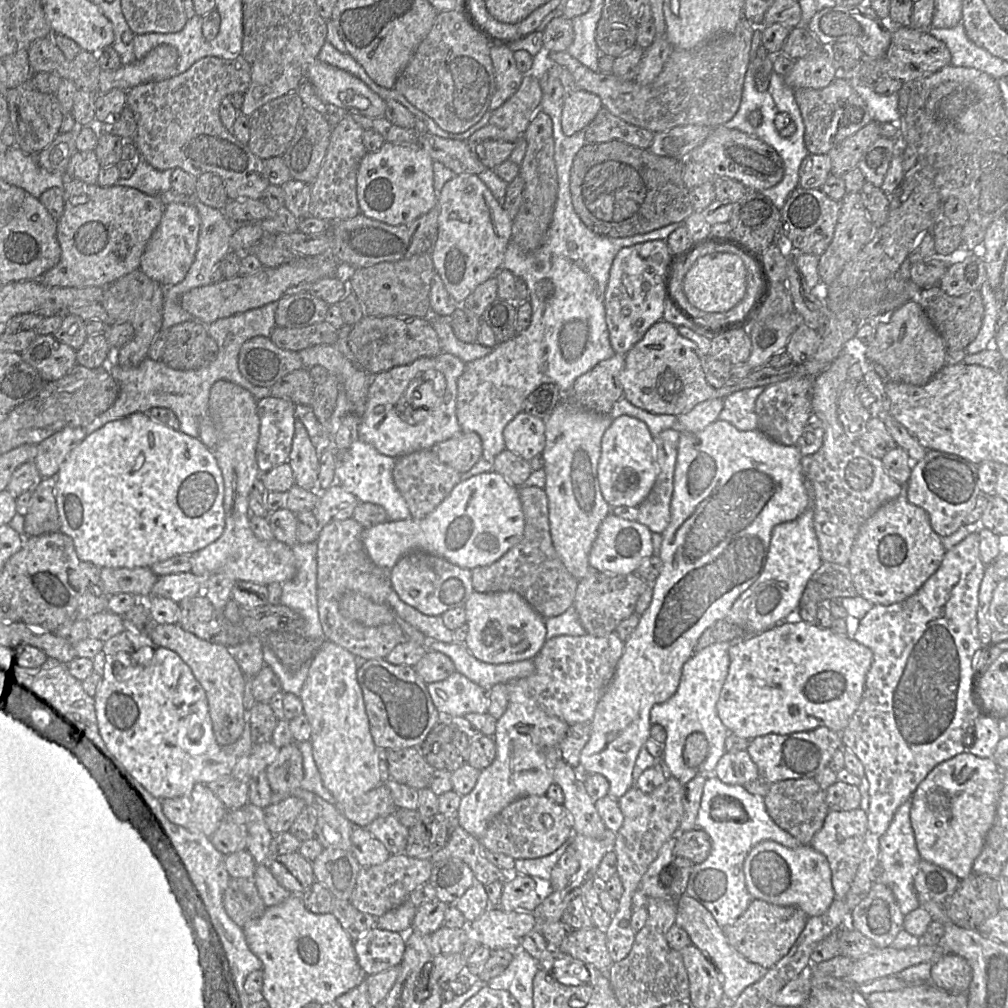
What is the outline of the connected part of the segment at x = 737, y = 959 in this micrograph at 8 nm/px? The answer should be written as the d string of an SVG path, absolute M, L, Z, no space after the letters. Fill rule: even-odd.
M683 894L676 899L676 904L677 915L675 924L687 932L692 944L703 952L714 965L722 979L725 996L736 1000L744 989L765 975L768 969L747 960L729 944L724 928L717 924L712 914L700 902Z

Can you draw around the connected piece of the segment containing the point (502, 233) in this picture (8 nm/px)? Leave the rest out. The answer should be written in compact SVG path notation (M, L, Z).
M458 174L447 181L438 195L438 205L438 234L431 257L447 292L461 304L479 284L502 268L507 246L512 240L513 219L476 174Z

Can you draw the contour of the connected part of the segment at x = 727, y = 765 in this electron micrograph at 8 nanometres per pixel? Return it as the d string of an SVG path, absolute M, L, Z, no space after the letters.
M747 750L726 752L718 761L714 775L728 785L741 785L760 776Z

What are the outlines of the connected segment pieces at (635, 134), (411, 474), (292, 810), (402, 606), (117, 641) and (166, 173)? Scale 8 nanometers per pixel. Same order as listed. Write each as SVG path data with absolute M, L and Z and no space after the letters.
M604 106L588 125L585 133L587 143L621 140L642 149L650 147L654 134L650 130L625 122Z
M432 449L415 451L396 458L393 479L405 499L411 518L420 520L431 513L461 481L461 474L442 463Z
M288 797L278 803L269 804L263 808L268 829L273 835L289 832L291 825L305 806L305 801L298 797Z
M397 594L389 595L387 603L406 622L420 630L427 638L437 641L454 642L454 632L447 628L441 615L425 615L403 602Z
M125 628L121 633L103 642L102 650L92 659L93 671L102 676L106 659L115 660L123 667L148 663L156 647L149 636Z
M138 158L133 175L128 179L120 178L115 185L135 188L148 195L160 195L171 189L172 173L173 169L158 170Z

